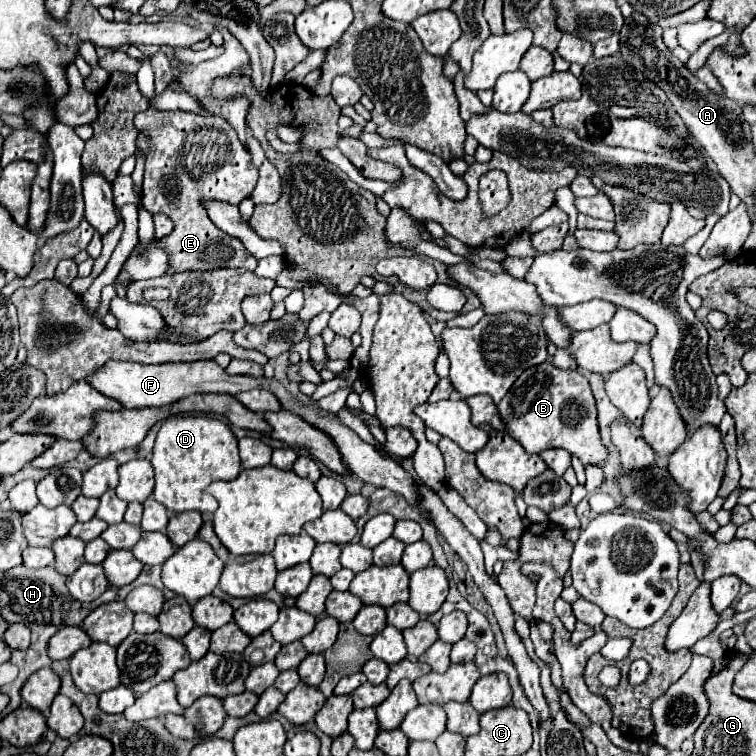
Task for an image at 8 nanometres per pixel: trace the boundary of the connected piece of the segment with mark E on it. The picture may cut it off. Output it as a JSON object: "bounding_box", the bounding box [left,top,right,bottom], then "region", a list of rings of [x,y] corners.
{"bounding_box":[135,107,257,275],"region":[[[155,107],[137,113],[135,127],[143,129],[153,145],[153,151],[145,163],[141,201],[149,213],[165,213],[175,223],[175,229],[167,237],[155,241],[155,245],[163,245],[169,255],[169,269],[165,275],[185,271],[211,271],[221,267],[241,267],[247,271],[255,271],[257,259],[247,253],[245,245],[239,239],[217,229],[217,225],[207,217],[207,209],[203,207],[203,203],[209,199],[239,205],[247,195],[253,193],[257,185],[257,169],[251,163],[249,151],[237,139],[237,133],[221,117],[199,117],[191,111],[157,111]]]}

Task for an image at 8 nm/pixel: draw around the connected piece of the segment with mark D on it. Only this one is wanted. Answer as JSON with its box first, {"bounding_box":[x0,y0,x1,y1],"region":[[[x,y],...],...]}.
{"bounding_box":[151,415,241,513],"region":[[[173,415],[163,421],[157,433],[151,465],[155,467],[155,501],[163,503],[171,513],[215,513],[217,501],[207,493],[207,487],[219,479],[231,481],[241,471],[238,439],[231,427],[219,419],[207,415]]]}

